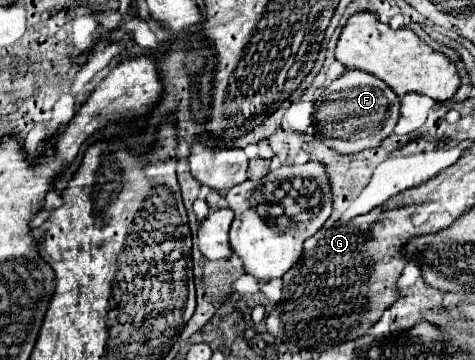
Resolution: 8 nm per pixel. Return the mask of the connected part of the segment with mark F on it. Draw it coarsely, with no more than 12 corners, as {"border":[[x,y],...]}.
{"border":[[345,72],[317,96],[323,144],[353,154],[393,132],[401,102],[383,80]]}

